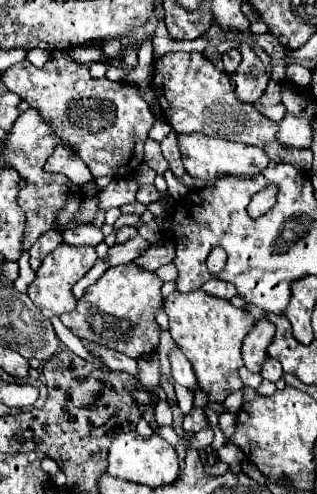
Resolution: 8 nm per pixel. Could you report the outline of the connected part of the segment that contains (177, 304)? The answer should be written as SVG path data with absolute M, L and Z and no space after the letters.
M202 290L180 294L174 292L166 298L164 310L170 318L170 334L176 344L184 350L186 358L190 360L198 390L208 396L208 402L224 402L234 390L242 388L238 368L242 366L242 340L252 330L254 318L240 308L234 308L224 298L210 296Z

